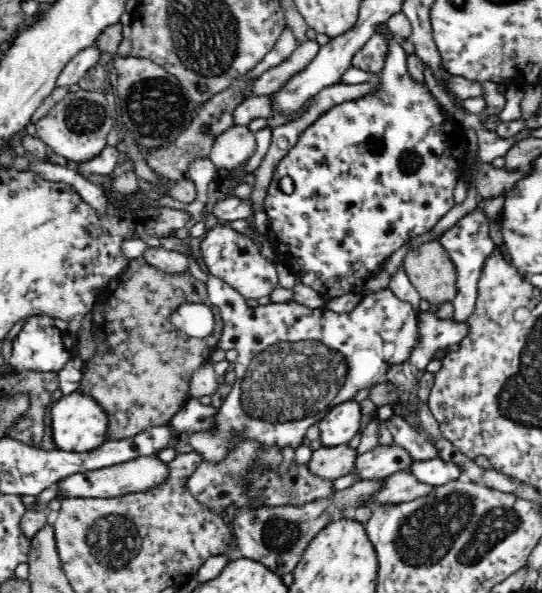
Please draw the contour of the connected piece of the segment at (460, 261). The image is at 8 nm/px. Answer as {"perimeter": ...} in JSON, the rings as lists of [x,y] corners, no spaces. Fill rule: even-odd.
{"perimeter":[[[480,201],[476,203],[476,207],[472,211],[462,216],[437,239],[444,246],[444,250],[448,252],[457,271],[458,295],[456,295],[456,299],[453,301],[454,316],[452,317],[454,325],[467,323],[468,319],[472,317],[472,313],[476,309],[478,281],[480,273],[482,273],[482,265],[484,265],[486,257],[494,251],[496,246],[488,232],[490,221],[484,210],[479,206],[479,203]]]}

